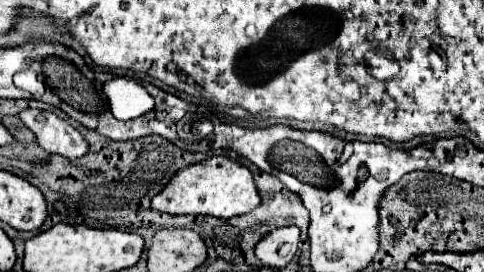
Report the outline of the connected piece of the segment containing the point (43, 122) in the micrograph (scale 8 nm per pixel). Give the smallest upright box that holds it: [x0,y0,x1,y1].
[18,108,88,160]

